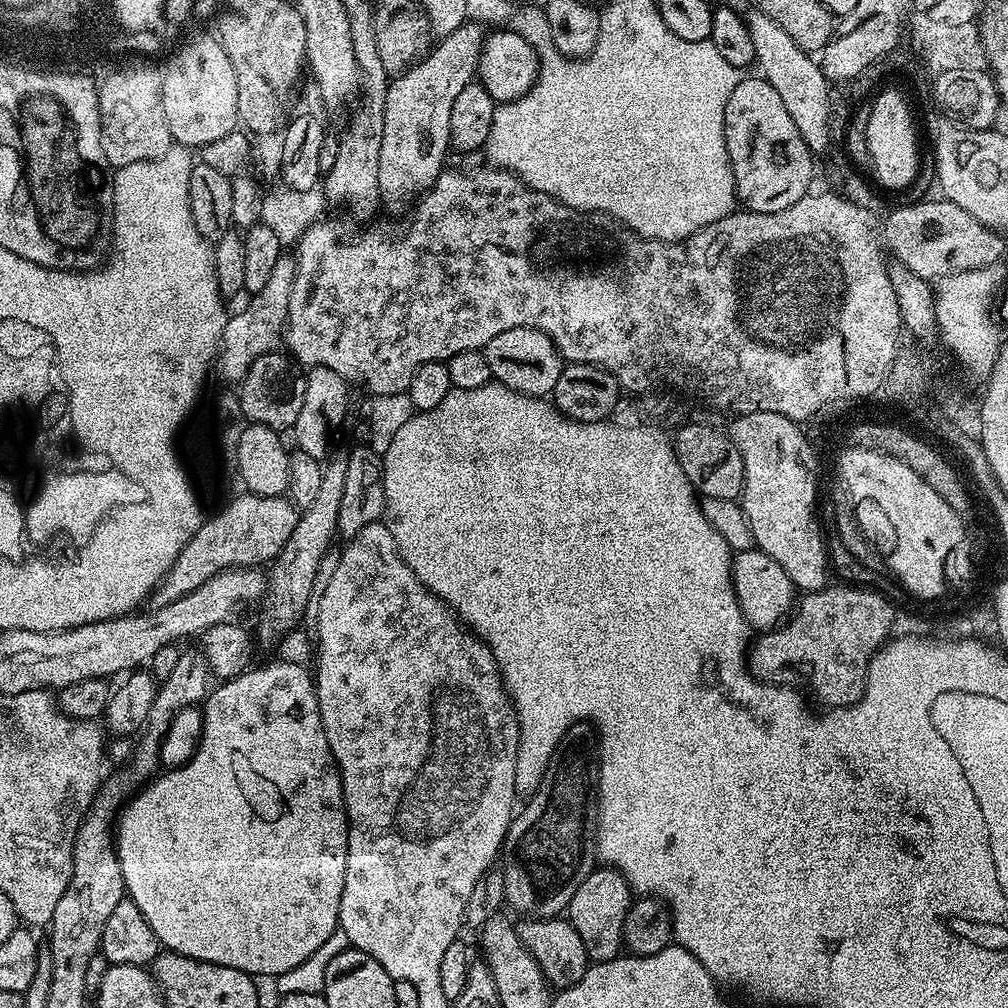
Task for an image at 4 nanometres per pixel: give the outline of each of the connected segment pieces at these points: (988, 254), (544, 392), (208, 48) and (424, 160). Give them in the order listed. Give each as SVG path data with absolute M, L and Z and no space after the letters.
M937 198L937 200L920 200L917 204L904 204L888 216L888 244L892 247L895 259L904 264L919 280L939 281L941 276L954 272L969 272L975 268L991 268L999 265L1004 256L1005 237L994 228L988 228L978 218L966 214L962 206L954 202Z
M533 328L502 330L502 334L494 334L494 338L490 338L482 351L486 362L490 362L493 381L515 392L521 392L524 396L547 397L566 367L552 339L546 333Z
M215 35L192 36L169 58L168 65L162 68L161 100L173 141L189 150L202 149L210 142L237 131L238 82L234 82L234 66L230 66L230 58L226 58L226 50Z
M465 22L462 26L458 26L458 30L454 30L449 36L443 37L439 41L440 45L433 47L419 62L413 63L407 70L401 72L389 83L388 93L386 94L386 106L384 107L384 117L382 118L382 150L378 154L378 190L380 191L380 200L388 204L404 204L415 201L417 197L428 191L432 187L434 181L445 171L446 164L444 159L450 153L450 145L452 143L452 135L450 134L450 110L454 110L454 102L458 99L458 94L462 94L462 90L466 90L466 86L473 83L474 77L478 72L480 62L480 51L484 45L486 35L485 25L482 23Z

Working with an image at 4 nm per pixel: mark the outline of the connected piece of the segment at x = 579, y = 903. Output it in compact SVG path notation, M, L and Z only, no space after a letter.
M607 866L597 867L582 882L582 886L574 890L574 898L570 898L566 909L566 918L574 930L578 930L578 938L582 938L582 946L586 946L589 961L613 960L621 955L626 914L633 903L634 893L622 873Z

